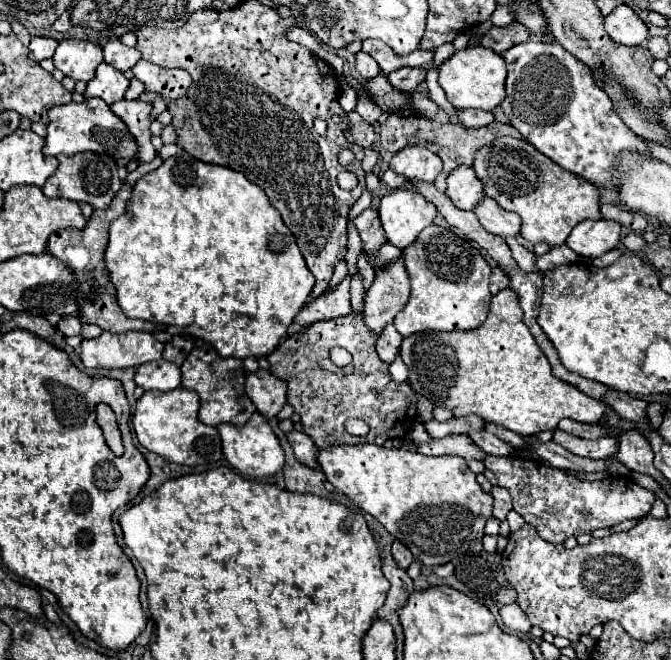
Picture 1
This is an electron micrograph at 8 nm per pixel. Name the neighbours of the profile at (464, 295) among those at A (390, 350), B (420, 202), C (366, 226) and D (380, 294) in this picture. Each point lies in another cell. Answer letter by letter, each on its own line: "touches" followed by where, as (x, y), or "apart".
A: touches (397, 330)
B: touches (417, 236)
C: apart
D: touches (409, 288)

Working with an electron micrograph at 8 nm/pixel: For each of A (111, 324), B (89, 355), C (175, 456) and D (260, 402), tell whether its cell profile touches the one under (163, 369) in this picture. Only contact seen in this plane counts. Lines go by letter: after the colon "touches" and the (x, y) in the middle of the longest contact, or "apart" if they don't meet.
A: apart
B: touches (148, 361)
C: touches (162, 390)
D: apart

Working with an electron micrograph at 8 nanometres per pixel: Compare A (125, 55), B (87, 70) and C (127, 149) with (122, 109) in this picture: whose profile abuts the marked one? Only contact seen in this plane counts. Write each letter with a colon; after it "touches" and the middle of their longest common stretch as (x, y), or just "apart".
A: apart
B: apart
C: touches (128, 130)

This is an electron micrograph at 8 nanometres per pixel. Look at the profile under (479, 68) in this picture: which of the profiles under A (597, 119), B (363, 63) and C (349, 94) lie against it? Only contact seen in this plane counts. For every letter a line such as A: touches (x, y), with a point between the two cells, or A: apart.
A: touches (505, 78)
B: apart
C: apart

